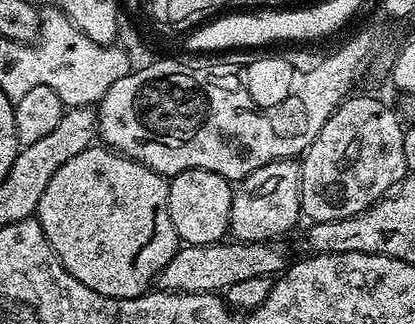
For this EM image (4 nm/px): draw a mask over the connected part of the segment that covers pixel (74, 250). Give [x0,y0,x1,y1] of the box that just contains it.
[35,146,179,300]

